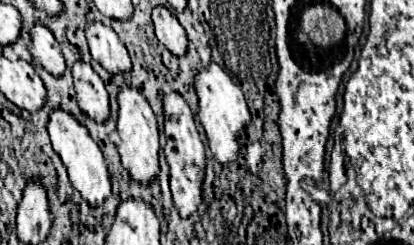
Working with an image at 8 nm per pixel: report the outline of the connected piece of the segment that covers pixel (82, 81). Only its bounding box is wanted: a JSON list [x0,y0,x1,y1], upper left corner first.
[72,63,110,123]

